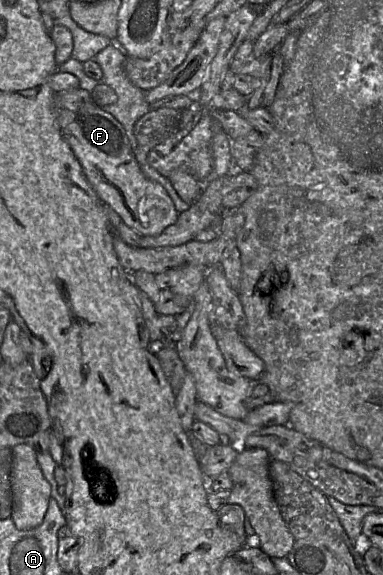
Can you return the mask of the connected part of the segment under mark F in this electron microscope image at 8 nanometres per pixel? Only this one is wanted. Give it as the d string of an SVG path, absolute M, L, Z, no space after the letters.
M78 88L57 93L57 120L63 137L79 160L84 174L103 203L109 205L122 221L141 236L160 235L178 220L179 213L165 188L143 173L130 145L124 127L92 99L91 94Z

